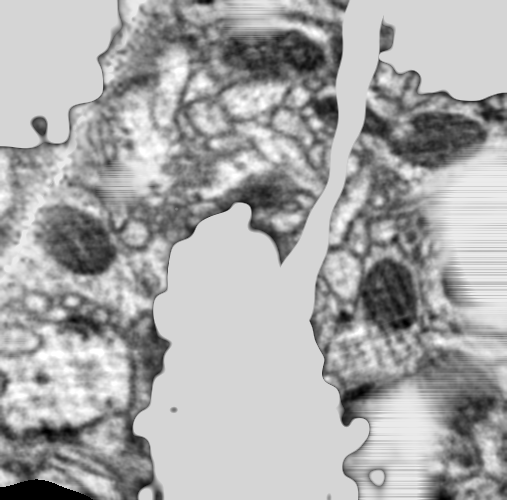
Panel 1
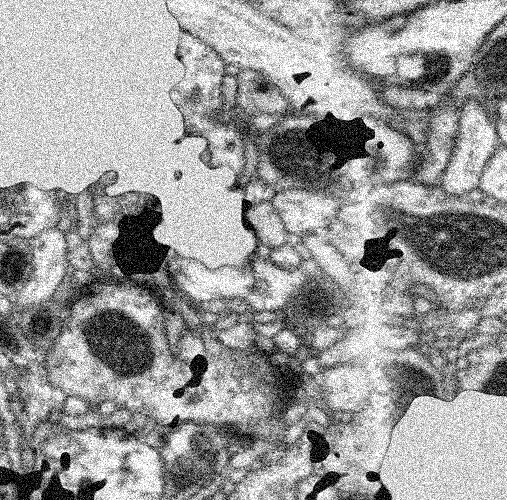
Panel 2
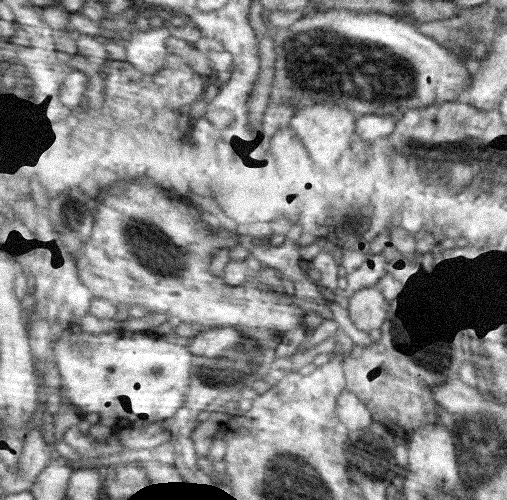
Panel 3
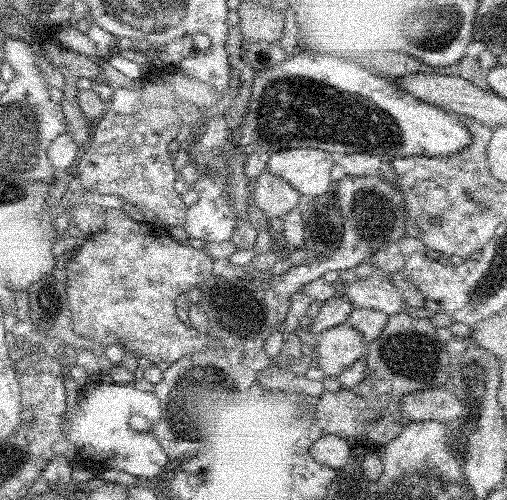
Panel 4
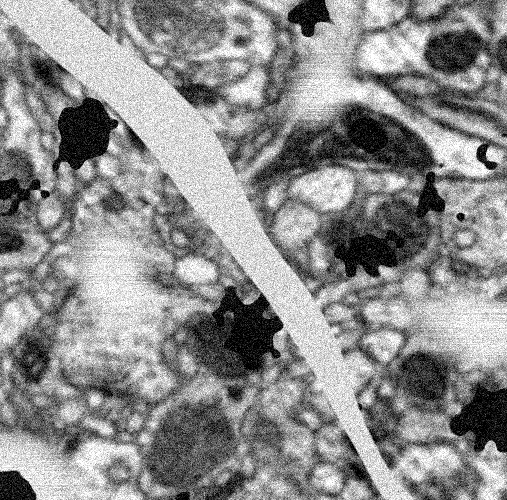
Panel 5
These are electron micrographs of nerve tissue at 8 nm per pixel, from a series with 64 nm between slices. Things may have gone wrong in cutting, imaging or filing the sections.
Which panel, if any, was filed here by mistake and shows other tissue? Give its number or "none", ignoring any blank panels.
none

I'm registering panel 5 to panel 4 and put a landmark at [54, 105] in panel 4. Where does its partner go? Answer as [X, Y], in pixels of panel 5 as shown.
[48, 157]

